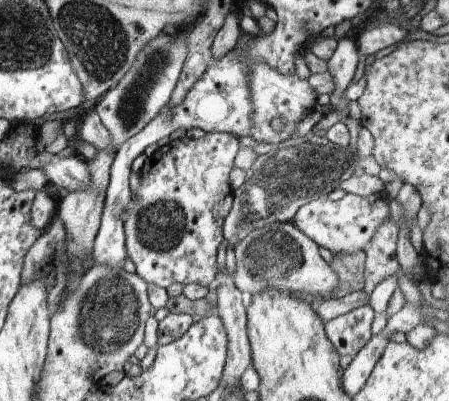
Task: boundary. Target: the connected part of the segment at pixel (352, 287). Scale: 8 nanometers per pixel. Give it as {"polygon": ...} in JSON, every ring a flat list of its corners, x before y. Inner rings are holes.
{"polygon":[[365,250,356,254,334,255,332,263,329,264,339,278,334,297,344,297,364,290,366,261]]}

